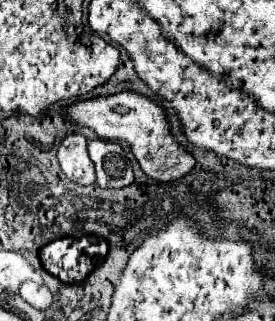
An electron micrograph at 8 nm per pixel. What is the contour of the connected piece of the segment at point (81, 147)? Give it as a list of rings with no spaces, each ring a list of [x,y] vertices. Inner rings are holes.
[[[83,135],[65,137],[57,151],[57,159],[71,181],[79,185],[91,185],[95,181],[93,161],[87,155],[87,139]]]

